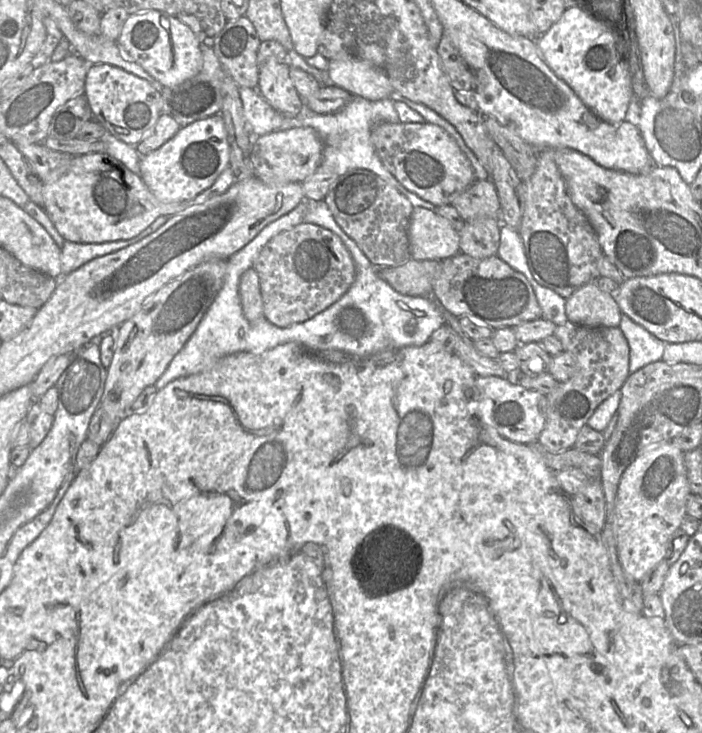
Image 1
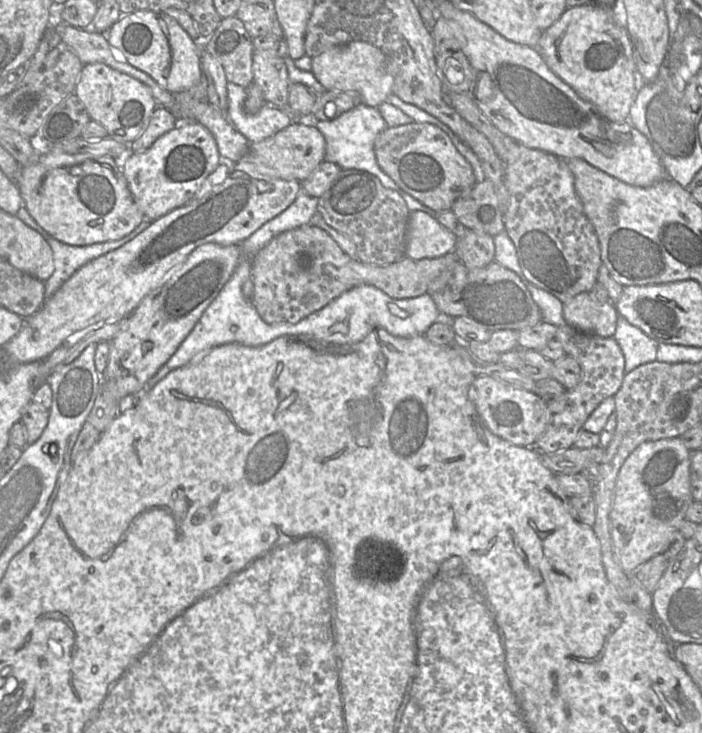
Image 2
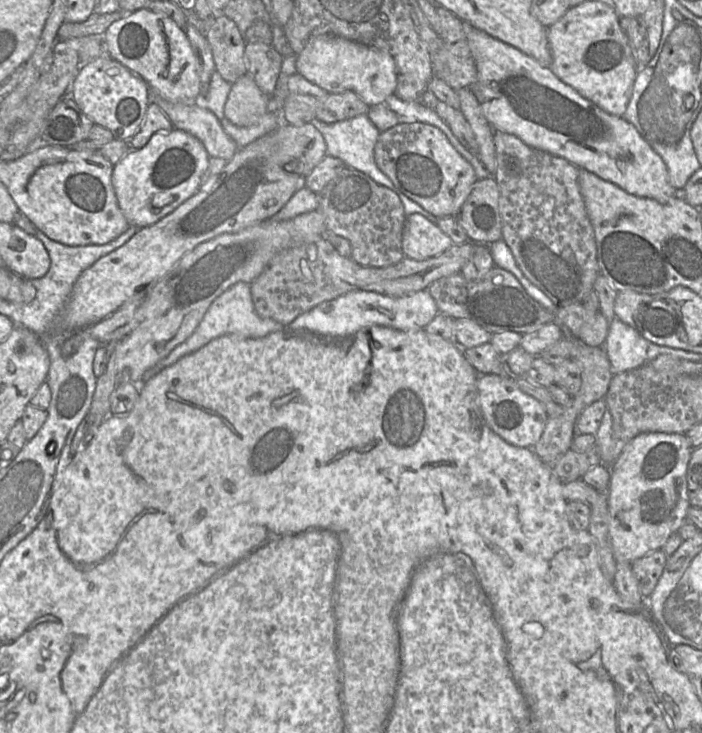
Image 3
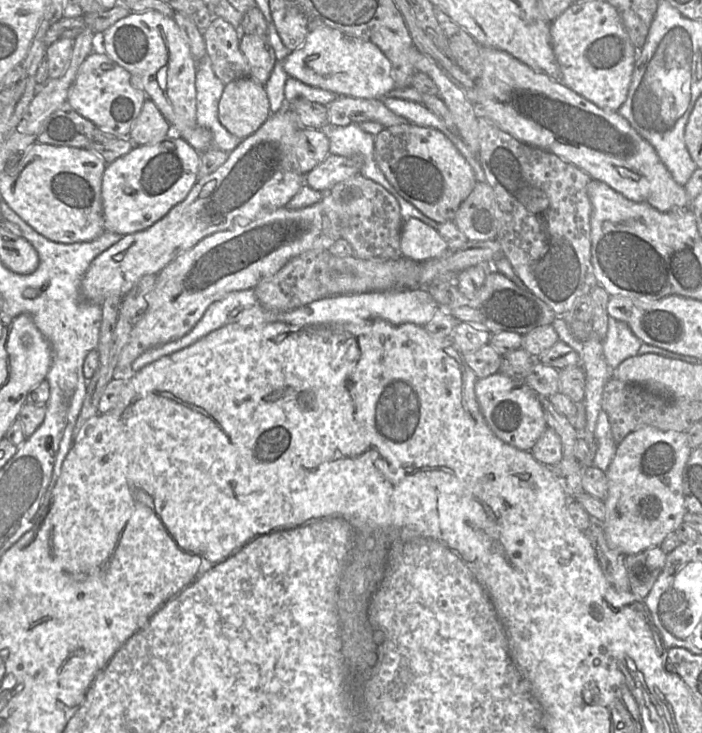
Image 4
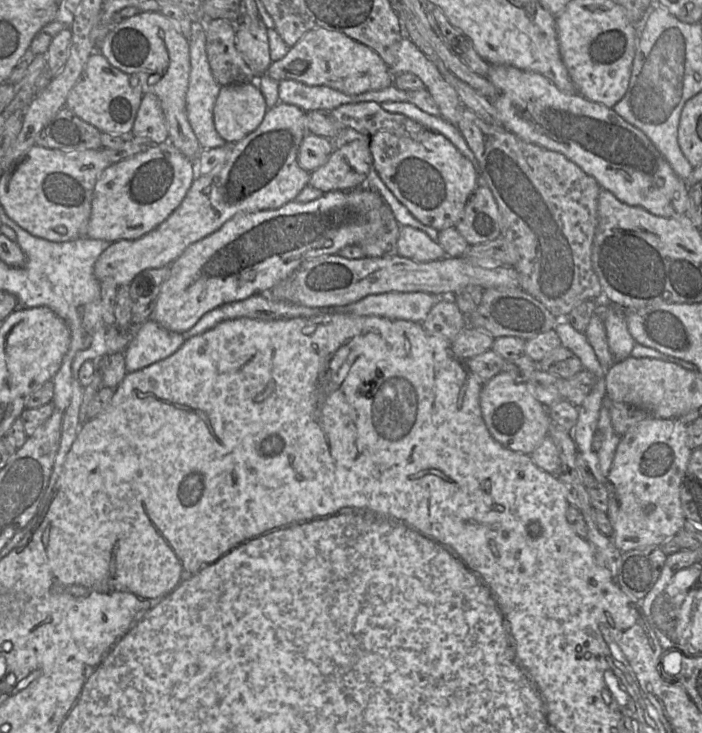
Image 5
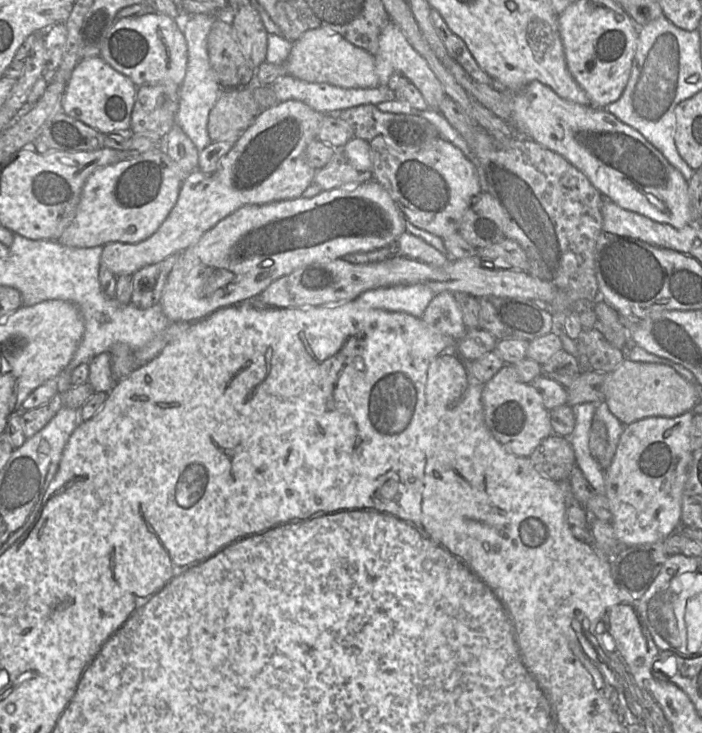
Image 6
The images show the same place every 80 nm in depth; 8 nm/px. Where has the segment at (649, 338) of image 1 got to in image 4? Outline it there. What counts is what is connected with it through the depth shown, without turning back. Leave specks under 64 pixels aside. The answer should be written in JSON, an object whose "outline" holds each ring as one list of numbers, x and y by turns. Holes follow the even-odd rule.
{"outline":[[609,317,603,354,612,370,627,358,637,356,642,344,625,322]]}

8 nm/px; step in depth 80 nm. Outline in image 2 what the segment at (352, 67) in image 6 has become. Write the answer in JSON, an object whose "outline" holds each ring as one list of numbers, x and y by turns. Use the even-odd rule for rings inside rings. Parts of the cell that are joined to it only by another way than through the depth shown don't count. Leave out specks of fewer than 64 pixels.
{"outline":[[350,42,334,47,319,56,312,58,311,72,326,91,351,92,359,96,362,103,369,107,378,108,393,94,394,77,392,63,380,49,365,42]]}

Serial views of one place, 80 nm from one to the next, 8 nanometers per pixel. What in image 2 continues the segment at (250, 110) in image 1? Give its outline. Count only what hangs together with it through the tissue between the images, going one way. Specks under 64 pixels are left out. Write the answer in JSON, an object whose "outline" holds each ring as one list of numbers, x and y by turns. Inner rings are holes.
{"outline":[[228,82,228,118,233,127,241,133,250,144,258,143,285,129,295,120,286,109,264,104,253,115,243,111,246,88]]}

